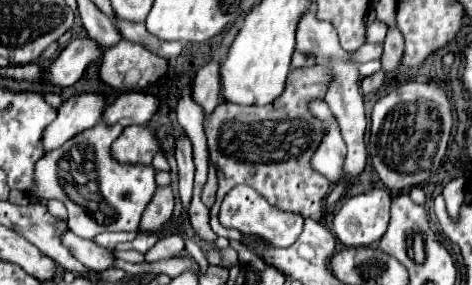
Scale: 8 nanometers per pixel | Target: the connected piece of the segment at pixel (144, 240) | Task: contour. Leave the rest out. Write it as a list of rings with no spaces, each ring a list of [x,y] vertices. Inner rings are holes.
[[[137,234],[137,238],[133,240],[133,242],[127,242],[127,244],[119,244],[117,248],[119,250],[137,250],[137,252],[141,252],[141,254],[147,254],[159,240],[161,240],[163,236],[159,236],[159,234]]]

